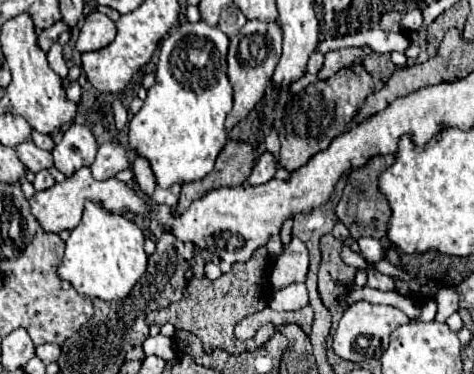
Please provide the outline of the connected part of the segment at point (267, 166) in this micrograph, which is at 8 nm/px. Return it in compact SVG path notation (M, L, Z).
M265 150L265 152L255 160L253 172L251 172L251 176L249 176L249 184L265 184L265 182L269 182L269 180L275 176L275 170L277 170L275 156Z

